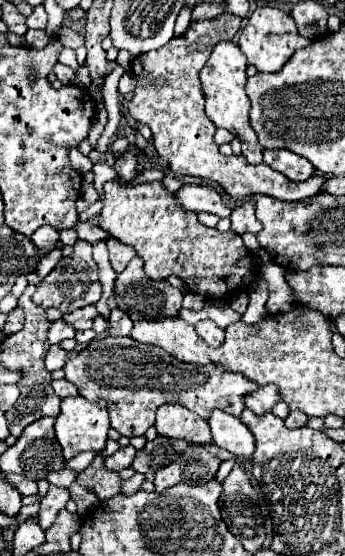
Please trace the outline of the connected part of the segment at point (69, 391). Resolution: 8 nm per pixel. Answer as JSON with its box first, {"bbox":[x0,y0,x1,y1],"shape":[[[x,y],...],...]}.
{"bbox":[52,379,78,399],"shape":[[[66,379],[52,381],[52,387],[54,387],[54,391],[56,391],[56,395],[58,395],[60,399],[66,399],[66,397],[76,397],[76,395],[78,395],[78,389],[76,389],[70,381],[66,381]]]}

